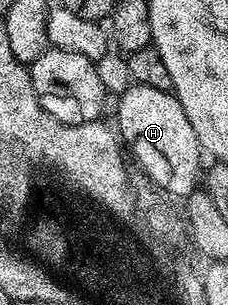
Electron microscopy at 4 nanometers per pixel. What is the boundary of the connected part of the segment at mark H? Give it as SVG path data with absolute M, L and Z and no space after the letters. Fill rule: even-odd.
M131 84L117 98L117 132L125 148L138 160L138 165L150 177L166 177L166 189L185 199L200 185L200 170L203 168L204 154L198 144L196 131L184 115L184 107L173 92L156 91L156 87ZM202 165L202 166L201 166ZM198 168L199 173L198 173Z

